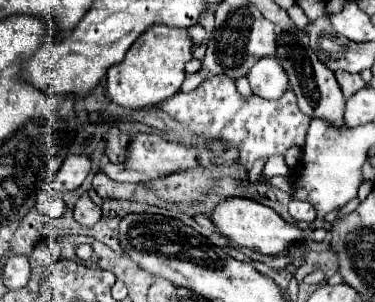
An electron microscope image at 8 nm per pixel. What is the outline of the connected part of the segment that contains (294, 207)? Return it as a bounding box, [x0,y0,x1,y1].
[289,201,315,223]

